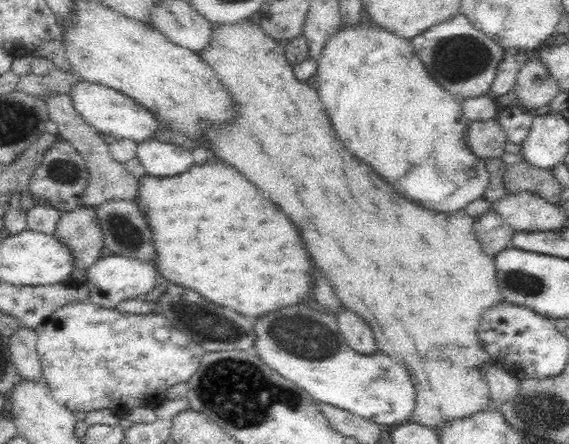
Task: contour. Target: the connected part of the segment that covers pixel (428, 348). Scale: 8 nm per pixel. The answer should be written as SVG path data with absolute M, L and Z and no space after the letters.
M246 20L238 22L238 24L230 24L214 27L214 40L210 42L210 46L200 53L200 57L210 68L216 73L222 86L226 86L226 90L232 94L234 104L238 108L238 118L234 126L216 125L212 129L205 130L205 136L211 142L211 148L217 160L224 160L230 166L234 166L240 174L244 174L268 200L272 200L274 204L280 206L280 210L296 224L296 228L300 230L306 248L310 250L314 262L318 264L318 268L330 278L330 282L334 282L334 290L338 294L342 302L342 306L346 307L352 313L362 317L366 324L370 325L377 352L384 353L394 358L400 365L404 365L406 373L410 375L410 380L414 385L414 393L416 393L415 404L411 412L411 421L427 426L428 428L438 428L442 426L442 422L450 422L454 418L464 418L470 414L486 408L489 404L491 395L489 394L489 386L485 379L485 370L494 365L493 358L482 348L480 344L479 328L485 310L502 304L503 298L499 291L497 283L497 272L495 269L494 258L487 255L473 227L473 219L466 213L464 209L460 209L450 213L436 212L426 210L410 200L400 198L392 186L388 182L384 182L382 178L378 178L378 174L374 174L374 170L370 170L370 166L358 162L352 154L348 154L342 146L342 142L338 140L338 136L334 134L334 128L330 126L330 120L324 112L322 102L318 100L316 90L310 90L310 86L306 82L300 82L294 78L292 74L292 66L286 62L283 48L278 41L267 36L262 28L254 26L252 22Z

